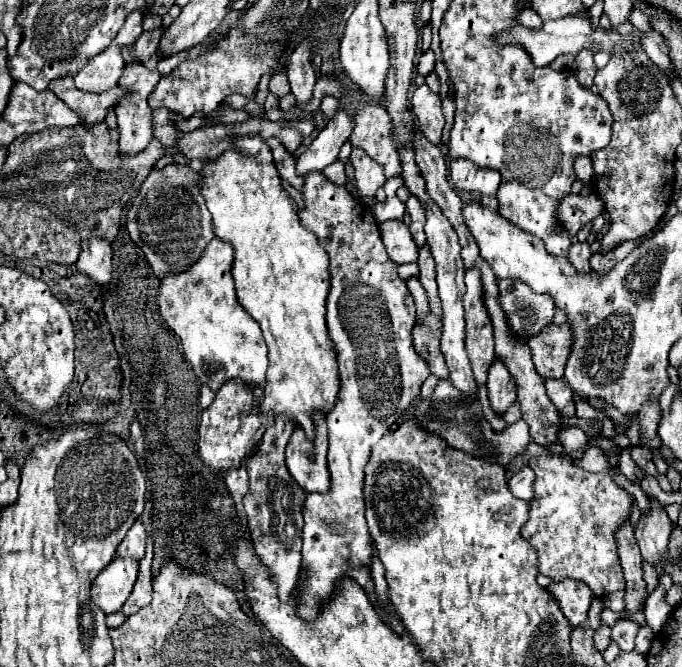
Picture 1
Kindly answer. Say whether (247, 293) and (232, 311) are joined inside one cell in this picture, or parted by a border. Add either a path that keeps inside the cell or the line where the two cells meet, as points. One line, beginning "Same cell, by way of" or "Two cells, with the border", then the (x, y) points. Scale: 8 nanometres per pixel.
Two cells, with the border (215, 237), (227, 241), (234, 249), (234, 263), (231, 273), (238, 302), (259, 324), (267, 344), (267, 357), (269, 360), (266, 372), (267, 383)

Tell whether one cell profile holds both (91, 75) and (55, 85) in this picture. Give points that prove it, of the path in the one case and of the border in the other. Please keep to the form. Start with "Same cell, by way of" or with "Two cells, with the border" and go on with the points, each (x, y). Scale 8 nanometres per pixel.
Two cells, with the border (73, 77), (74, 84), (80, 90), (89, 93), (102, 93), (106, 90), (111, 90), (112, 88), (115, 88), (119, 85)

